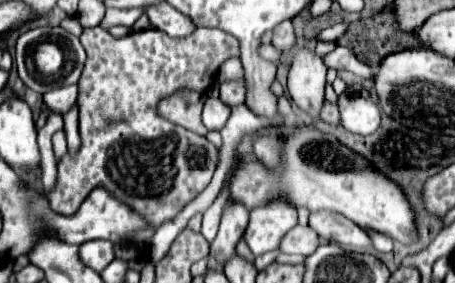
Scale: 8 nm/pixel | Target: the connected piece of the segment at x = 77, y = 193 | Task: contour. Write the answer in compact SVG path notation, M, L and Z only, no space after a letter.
M100 26L86 28L80 36L80 42L88 54L82 78L78 82L82 148L78 156L66 156L60 164L56 196L52 196L52 210L60 214L74 214L94 188L106 188L148 222L144 230L132 236L132 243L142 250L158 226L162 226L166 220L172 220L208 186L218 164L218 150L214 144L210 144L206 138L188 138L188 130L172 124L170 120L166 122L166 118L160 118L156 106L162 98L168 98L170 92L180 88L206 94L216 80L218 68L228 58L240 58L240 42L216 28L196 28L196 32L188 38L170 38L156 28L132 32L126 38L114 38Z

